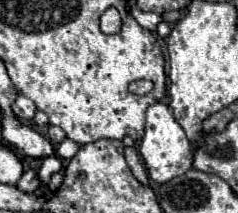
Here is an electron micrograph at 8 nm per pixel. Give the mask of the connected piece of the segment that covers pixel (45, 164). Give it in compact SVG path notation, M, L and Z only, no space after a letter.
M58 156L46 157L42 160L38 177L42 184L48 185L51 176L62 169L62 159Z

